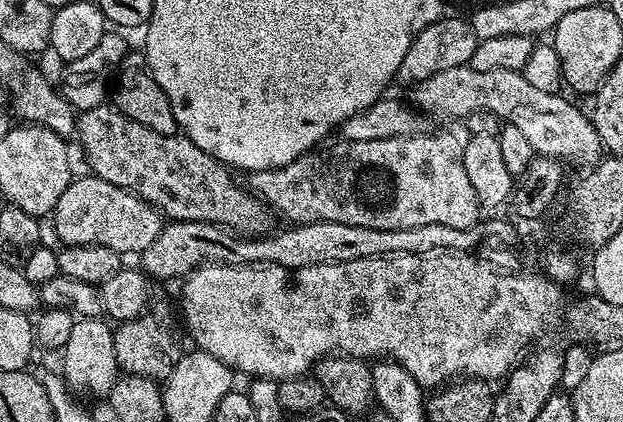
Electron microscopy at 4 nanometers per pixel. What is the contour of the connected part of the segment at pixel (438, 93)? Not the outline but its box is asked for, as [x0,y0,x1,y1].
[411,65,581,157]

